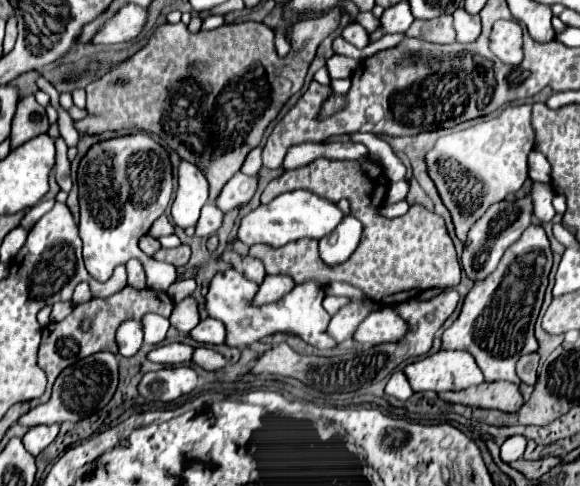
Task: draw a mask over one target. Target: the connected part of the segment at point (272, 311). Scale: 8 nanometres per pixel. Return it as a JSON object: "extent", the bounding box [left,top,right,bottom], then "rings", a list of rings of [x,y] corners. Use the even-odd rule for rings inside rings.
{"extent":[206,270,336,348],"rings":[[[236,270],[218,272],[212,278],[210,290],[206,294],[206,310],[208,310],[208,316],[220,320],[226,326],[226,342],[224,344],[244,348],[244,346],[248,346],[268,334],[294,332],[304,342],[308,342],[316,348],[334,348],[336,346],[336,342],[326,332],[330,314],[322,308],[324,286],[320,286],[318,282],[298,284],[292,288],[292,292],[288,292],[278,302],[264,304],[260,308],[252,308],[250,300],[254,296],[256,288],[258,288],[256,284],[252,284],[248,278],[240,276],[240,272],[236,272]]]}

